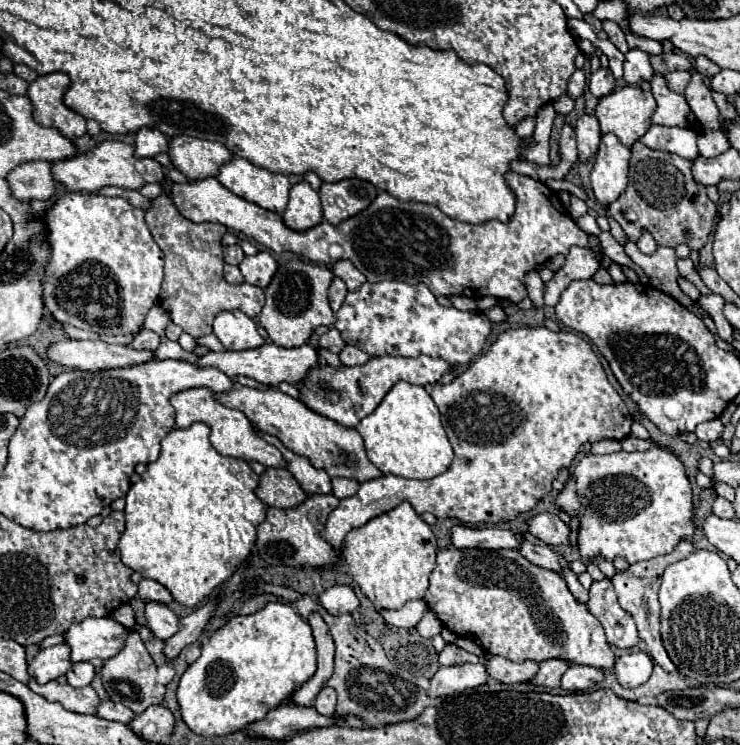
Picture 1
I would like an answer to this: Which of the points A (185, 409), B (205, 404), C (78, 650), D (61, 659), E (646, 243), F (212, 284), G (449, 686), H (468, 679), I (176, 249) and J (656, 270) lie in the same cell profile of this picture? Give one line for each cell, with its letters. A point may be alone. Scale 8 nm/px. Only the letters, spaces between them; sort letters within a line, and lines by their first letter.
A B
C
D
E
F I
G H
J

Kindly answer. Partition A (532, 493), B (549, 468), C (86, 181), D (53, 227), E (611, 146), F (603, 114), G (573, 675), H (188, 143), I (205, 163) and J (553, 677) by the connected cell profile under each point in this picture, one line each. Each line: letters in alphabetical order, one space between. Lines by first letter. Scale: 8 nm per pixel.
A B
C
D
E
F
G
H I
J

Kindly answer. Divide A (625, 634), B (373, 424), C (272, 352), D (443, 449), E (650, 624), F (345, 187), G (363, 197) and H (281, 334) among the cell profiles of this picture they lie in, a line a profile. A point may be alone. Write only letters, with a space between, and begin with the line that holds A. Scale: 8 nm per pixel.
A
B D
C
E
F G
H

